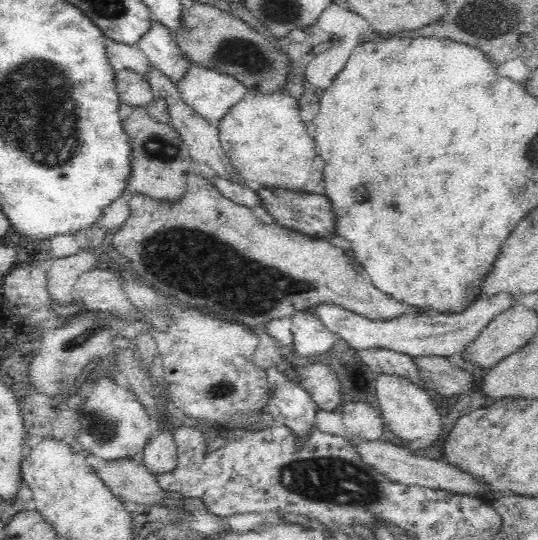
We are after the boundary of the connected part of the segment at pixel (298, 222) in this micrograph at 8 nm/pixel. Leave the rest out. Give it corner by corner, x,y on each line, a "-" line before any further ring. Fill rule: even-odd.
263,186
256,193
261,206
275,219
275,224
293,229
309,237
329,239
336,235
334,212
329,199
322,193
321,189
313,193
306,193
279,186

